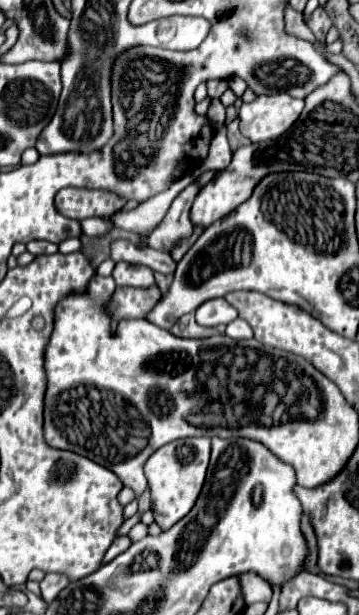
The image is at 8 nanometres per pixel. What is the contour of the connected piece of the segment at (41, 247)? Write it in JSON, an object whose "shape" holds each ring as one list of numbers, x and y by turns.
{"shape":[[29,241,27,251,33,255,49,255,49,253,57,253,59,249,55,243,49,243,49,241]]}

